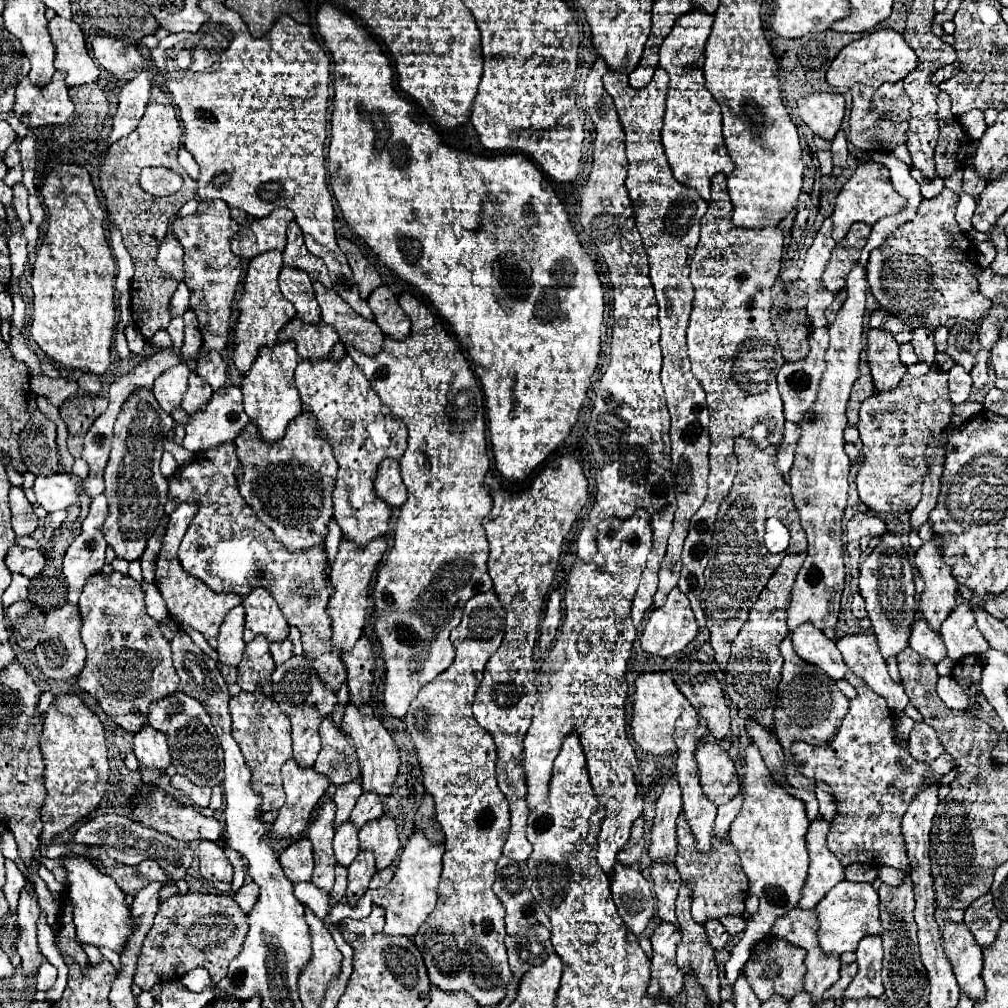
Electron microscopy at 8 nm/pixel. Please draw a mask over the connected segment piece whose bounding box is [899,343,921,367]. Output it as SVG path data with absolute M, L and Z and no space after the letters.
M905 343L905 345L901 345L901 353L899 353L899 357L901 357L901 363L903 365L913 365L913 363L919 363L921 359L915 355L915 351L913 351L913 345L911 343Z

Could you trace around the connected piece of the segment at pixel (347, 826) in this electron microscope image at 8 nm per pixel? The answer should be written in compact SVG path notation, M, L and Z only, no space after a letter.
M345 821L335 831L335 857L341 865L351 865L359 853L359 839L357 829L351 821Z

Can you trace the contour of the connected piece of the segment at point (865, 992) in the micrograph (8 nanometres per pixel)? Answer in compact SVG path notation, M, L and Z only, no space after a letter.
M865 937L859 941L855 951L859 971L845 989L847 999L861 999L861 997L881 997L883 983L881 983L881 961L883 961L883 947L881 937Z

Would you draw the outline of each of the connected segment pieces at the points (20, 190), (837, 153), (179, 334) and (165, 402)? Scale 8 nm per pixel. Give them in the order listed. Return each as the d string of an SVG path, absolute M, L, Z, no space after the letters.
M23 183L13 187L13 209L17 211L21 223L25 225L29 221L29 209L27 209L27 189Z
M837 131L831 153L833 153L833 175L839 177L841 171L845 169L845 161L847 161L847 137L843 131Z
M173 317L169 327L167 327L167 333L173 339L173 349L181 351L181 345L183 345L183 317Z
M179 363L177 367L167 369L157 377L153 385L153 395L167 413L171 413L175 407L181 405L181 397L187 389L189 373L191 373L189 367L185 363Z

